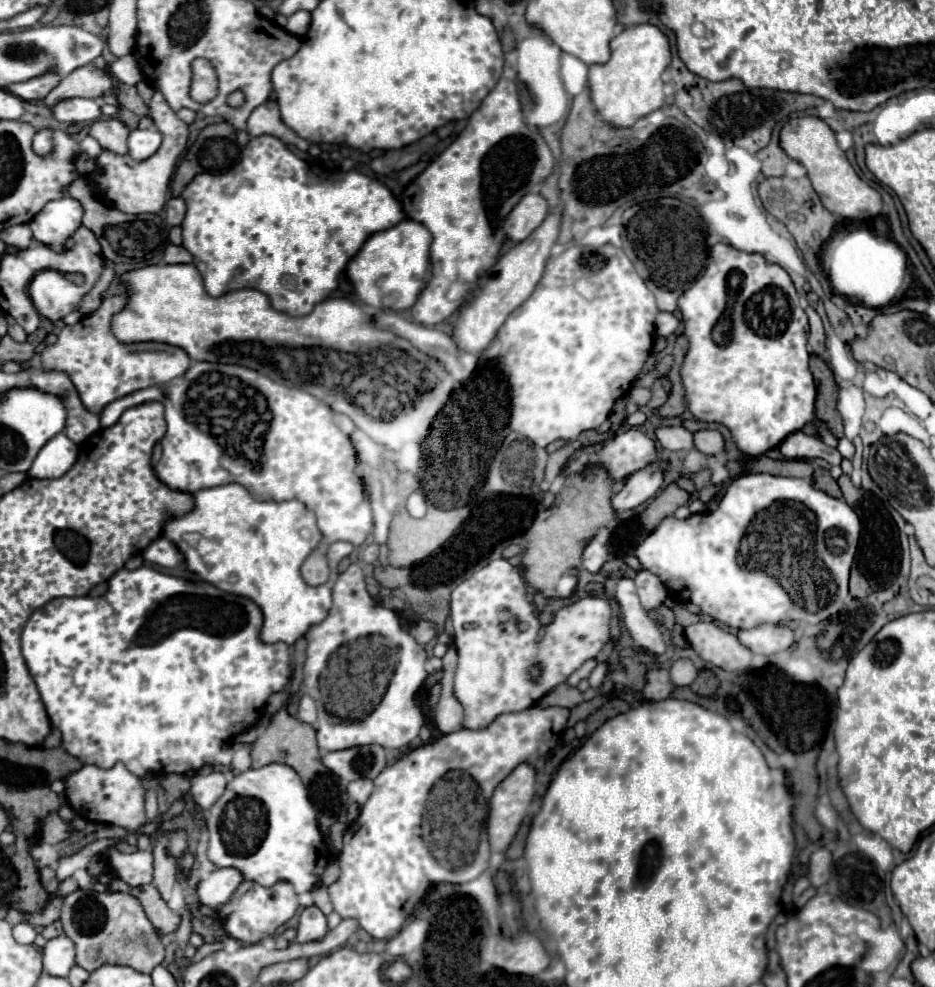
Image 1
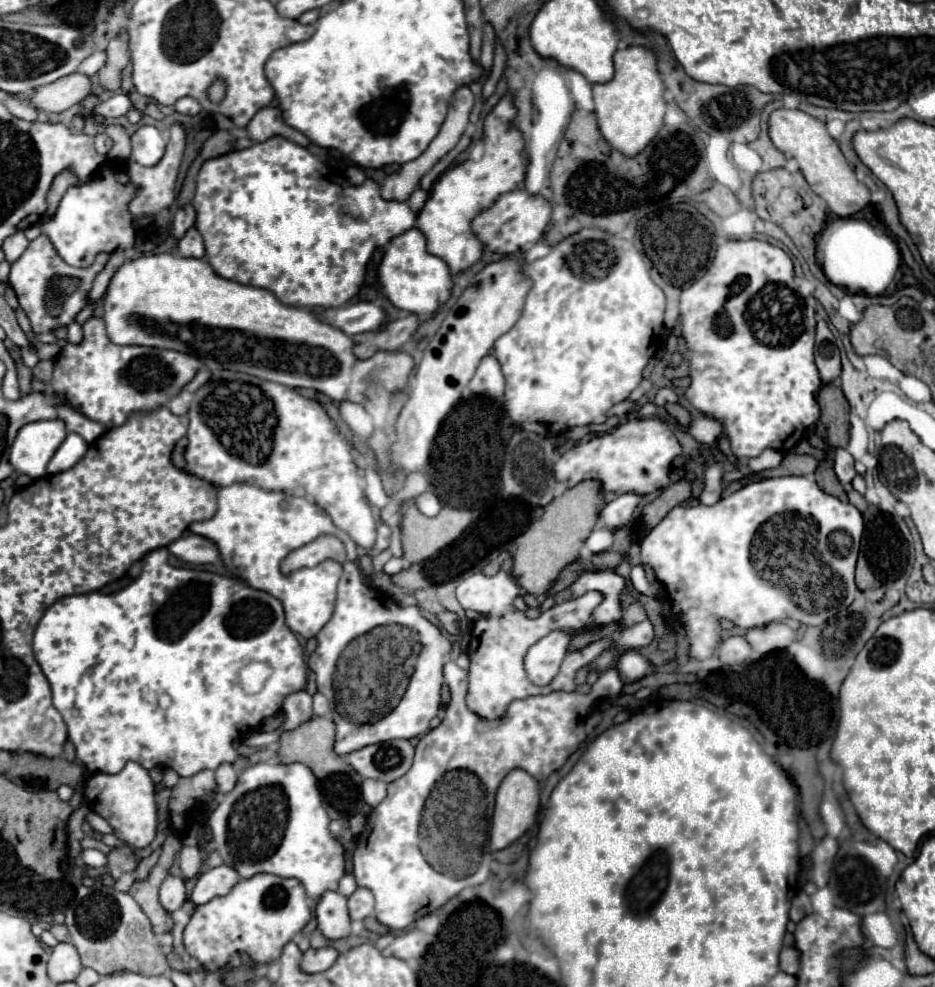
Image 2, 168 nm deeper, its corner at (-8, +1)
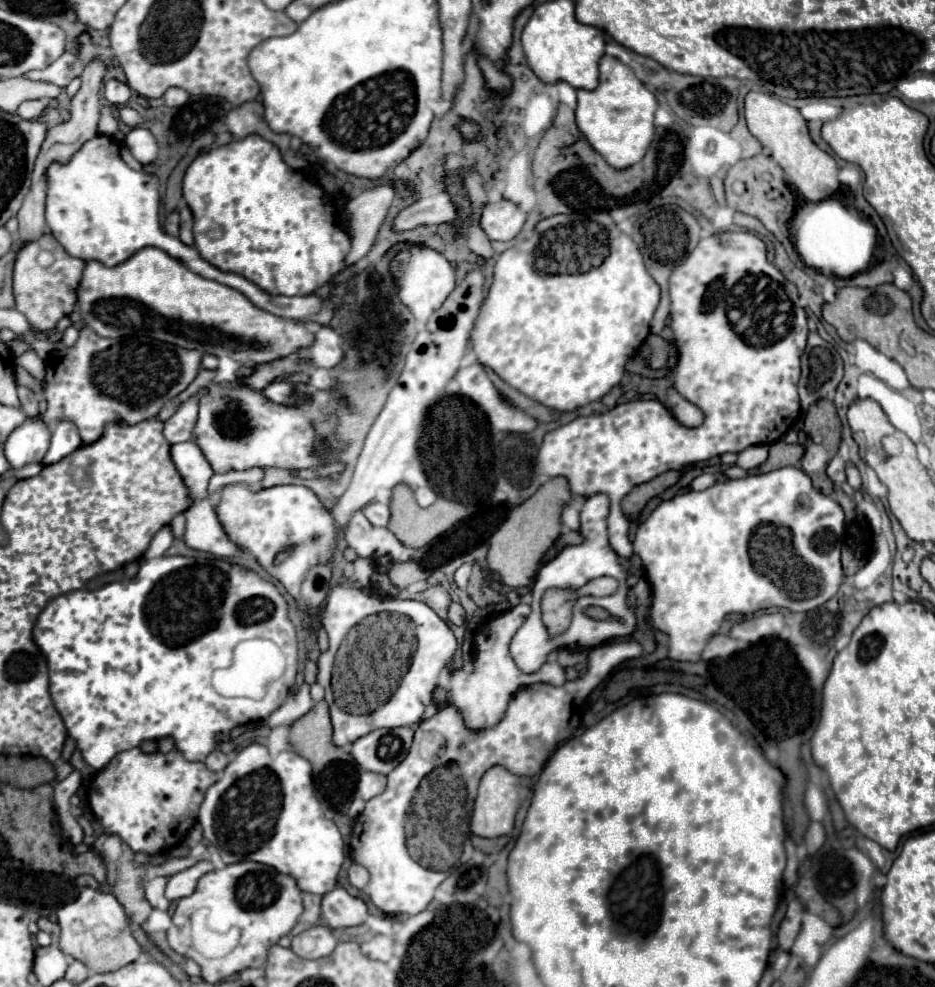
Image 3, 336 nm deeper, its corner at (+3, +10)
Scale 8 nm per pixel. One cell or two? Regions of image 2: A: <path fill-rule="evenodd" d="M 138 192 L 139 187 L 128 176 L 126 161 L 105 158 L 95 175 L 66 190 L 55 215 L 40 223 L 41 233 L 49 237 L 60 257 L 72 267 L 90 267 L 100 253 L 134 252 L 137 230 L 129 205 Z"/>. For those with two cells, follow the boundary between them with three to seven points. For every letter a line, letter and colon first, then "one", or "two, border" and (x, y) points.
A: one

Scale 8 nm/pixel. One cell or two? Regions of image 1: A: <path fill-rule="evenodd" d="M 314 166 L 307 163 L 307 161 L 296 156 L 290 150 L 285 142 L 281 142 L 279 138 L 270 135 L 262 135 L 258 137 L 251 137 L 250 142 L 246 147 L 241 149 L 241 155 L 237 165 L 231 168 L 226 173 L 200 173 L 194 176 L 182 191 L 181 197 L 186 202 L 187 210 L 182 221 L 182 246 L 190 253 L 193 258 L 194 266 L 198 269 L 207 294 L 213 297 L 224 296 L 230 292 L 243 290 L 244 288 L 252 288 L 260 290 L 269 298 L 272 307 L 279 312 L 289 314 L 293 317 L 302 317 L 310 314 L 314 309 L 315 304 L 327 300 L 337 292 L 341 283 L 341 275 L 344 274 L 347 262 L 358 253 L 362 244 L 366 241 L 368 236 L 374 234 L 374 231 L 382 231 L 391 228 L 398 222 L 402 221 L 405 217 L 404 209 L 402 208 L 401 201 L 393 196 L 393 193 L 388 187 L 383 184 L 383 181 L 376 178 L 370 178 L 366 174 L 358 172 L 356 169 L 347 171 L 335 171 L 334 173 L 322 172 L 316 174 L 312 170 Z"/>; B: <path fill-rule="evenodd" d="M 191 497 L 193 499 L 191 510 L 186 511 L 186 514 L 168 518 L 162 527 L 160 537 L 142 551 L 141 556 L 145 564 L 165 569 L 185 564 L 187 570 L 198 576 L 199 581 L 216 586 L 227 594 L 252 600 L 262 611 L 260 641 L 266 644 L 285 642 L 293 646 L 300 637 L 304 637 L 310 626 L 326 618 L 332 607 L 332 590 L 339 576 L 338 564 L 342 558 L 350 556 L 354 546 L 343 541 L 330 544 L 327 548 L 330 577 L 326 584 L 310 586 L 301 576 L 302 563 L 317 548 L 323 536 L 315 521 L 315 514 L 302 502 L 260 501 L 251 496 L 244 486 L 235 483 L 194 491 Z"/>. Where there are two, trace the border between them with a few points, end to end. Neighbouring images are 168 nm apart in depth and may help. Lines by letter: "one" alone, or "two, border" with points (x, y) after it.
A: one
B: two, border (160, 535), (163, 535), (181, 553), (183, 563)

